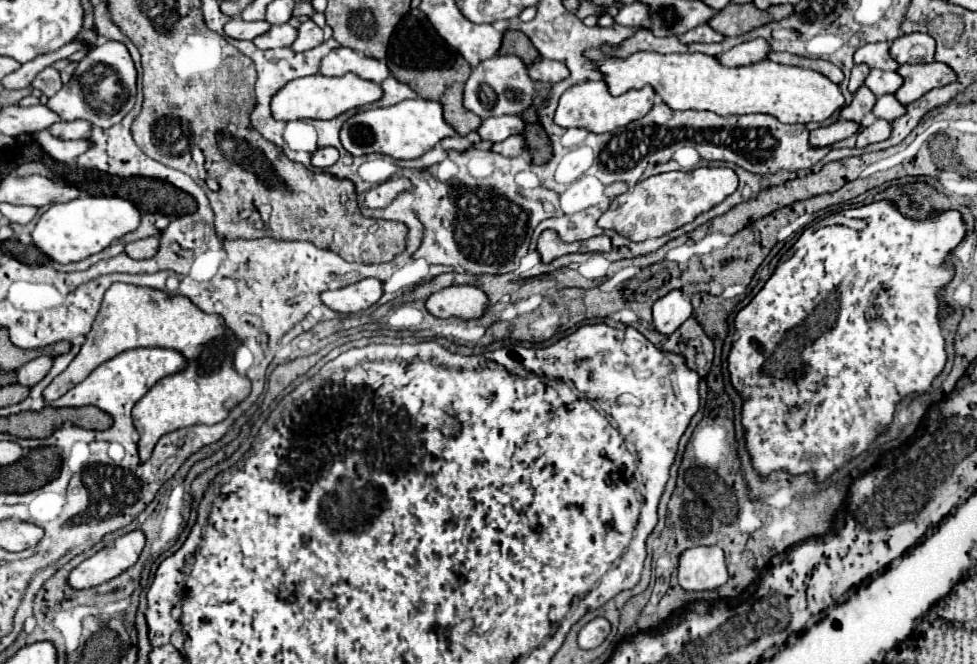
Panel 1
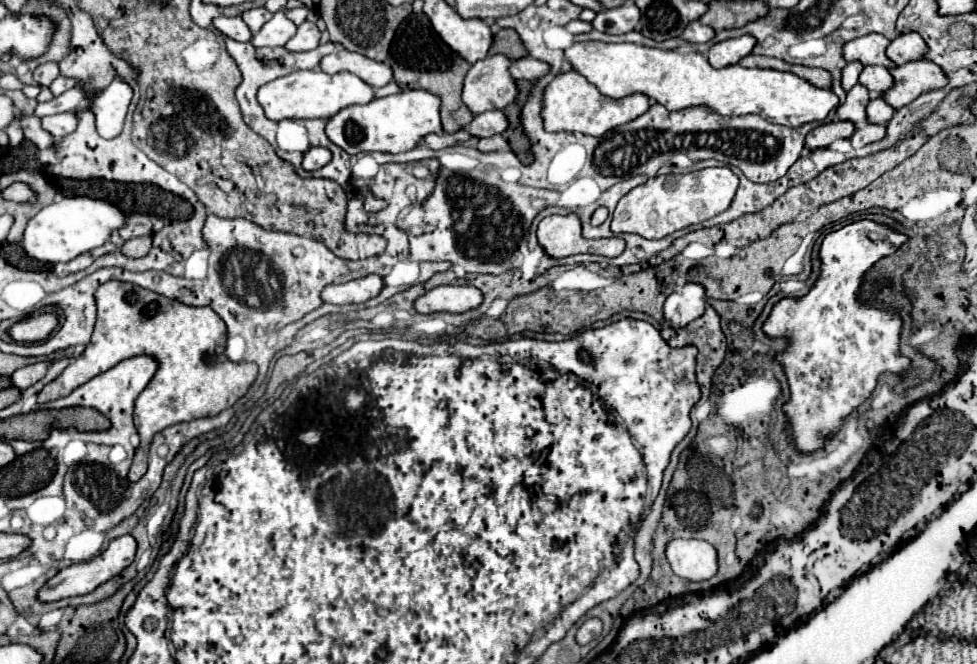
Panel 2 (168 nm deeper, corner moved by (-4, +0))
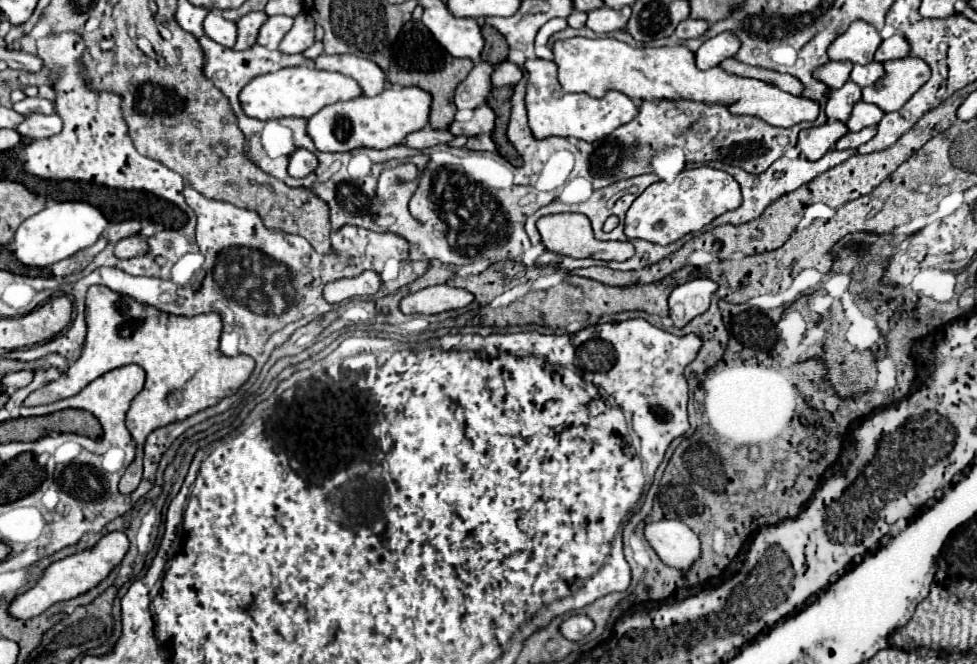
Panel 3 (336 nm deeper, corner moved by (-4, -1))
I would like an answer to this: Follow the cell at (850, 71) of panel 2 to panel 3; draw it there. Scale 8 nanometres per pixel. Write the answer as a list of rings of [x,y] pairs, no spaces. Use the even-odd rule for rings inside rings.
[[[827,62],[815,70],[815,78],[825,82],[829,88],[841,88],[841,84],[849,80],[851,70],[853,70],[853,64],[849,62]]]

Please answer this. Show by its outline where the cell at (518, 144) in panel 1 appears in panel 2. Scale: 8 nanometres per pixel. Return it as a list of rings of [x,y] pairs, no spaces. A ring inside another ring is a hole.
[[[493,135],[487,139],[479,139],[477,149],[479,151],[499,151],[499,149],[509,149],[509,143],[503,135]]]

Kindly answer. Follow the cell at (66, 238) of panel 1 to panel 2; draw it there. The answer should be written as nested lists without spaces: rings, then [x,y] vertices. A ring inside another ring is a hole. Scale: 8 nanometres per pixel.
[[[63,197],[43,207],[25,227],[23,249],[31,259],[41,263],[67,263],[81,253],[103,245],[109,235],[125,225],[125,215],[111,203],[89,197]]]

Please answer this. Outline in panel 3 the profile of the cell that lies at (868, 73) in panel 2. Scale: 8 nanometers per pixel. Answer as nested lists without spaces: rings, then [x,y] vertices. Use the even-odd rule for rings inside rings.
[[[871,62],[871,64],[865,64],[865,66],[855,64],[853,72],[851,72],[851,80],[855,84],[859,84],[861,88],[873,86],[877,80],[881,80],[881,76],[885,76],[885,68],[879,62]]]

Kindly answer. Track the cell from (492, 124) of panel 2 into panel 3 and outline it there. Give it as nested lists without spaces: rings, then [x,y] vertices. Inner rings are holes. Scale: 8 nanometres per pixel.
[[[487,104],[479,106],[475,110],[475,116],[469,122],[453,122],[449,126],[449,132],[455,136],[479,136],[479,134],[491,134],[495,128],[495,112]]]

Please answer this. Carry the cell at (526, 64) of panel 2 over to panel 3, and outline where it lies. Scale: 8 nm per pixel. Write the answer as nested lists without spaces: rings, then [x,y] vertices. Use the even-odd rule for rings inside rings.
[[[505,60],[505,62],[501,62],[501,64],[495,66],[491,82],[493,82],[493,86],[513,86],[521,78],[523,78],[523,70],[517,64]]]

